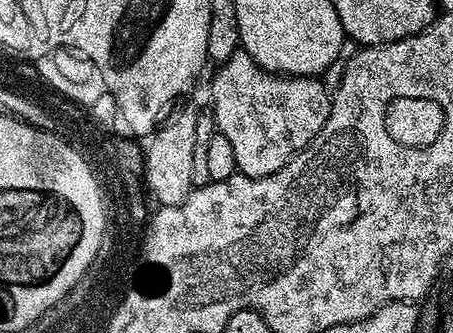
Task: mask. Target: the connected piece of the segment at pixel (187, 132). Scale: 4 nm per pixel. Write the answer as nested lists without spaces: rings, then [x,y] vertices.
[[[184,107],[169,114],[152,132],[143,148],[144,174],[143,182],[147,190],[157,199],[160,207],[178,205],[185,196],[194,190],[192,178],[194,177],[194,141],[197,132],[198,117],[201,112],[192,107]]]

